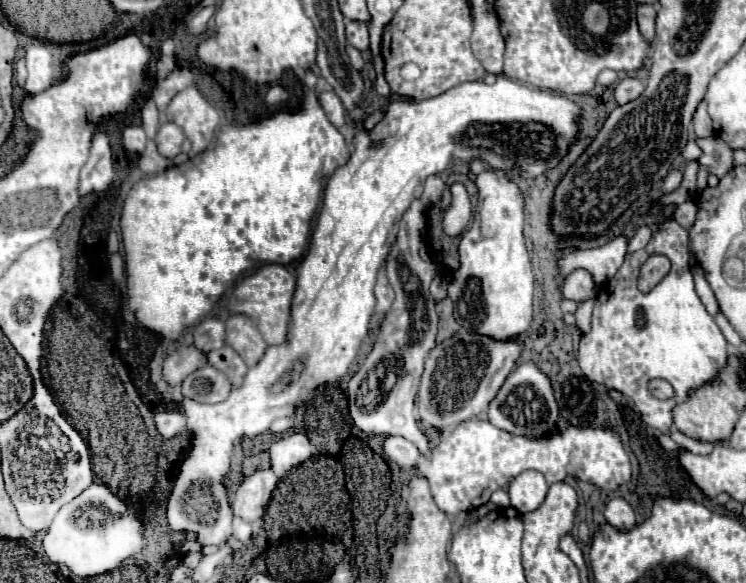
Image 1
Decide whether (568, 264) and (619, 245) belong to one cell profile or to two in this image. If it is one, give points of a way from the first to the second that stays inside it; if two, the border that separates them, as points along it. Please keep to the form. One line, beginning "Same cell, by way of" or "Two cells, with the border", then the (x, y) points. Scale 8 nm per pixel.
Same cell, by way of (593, 261)

